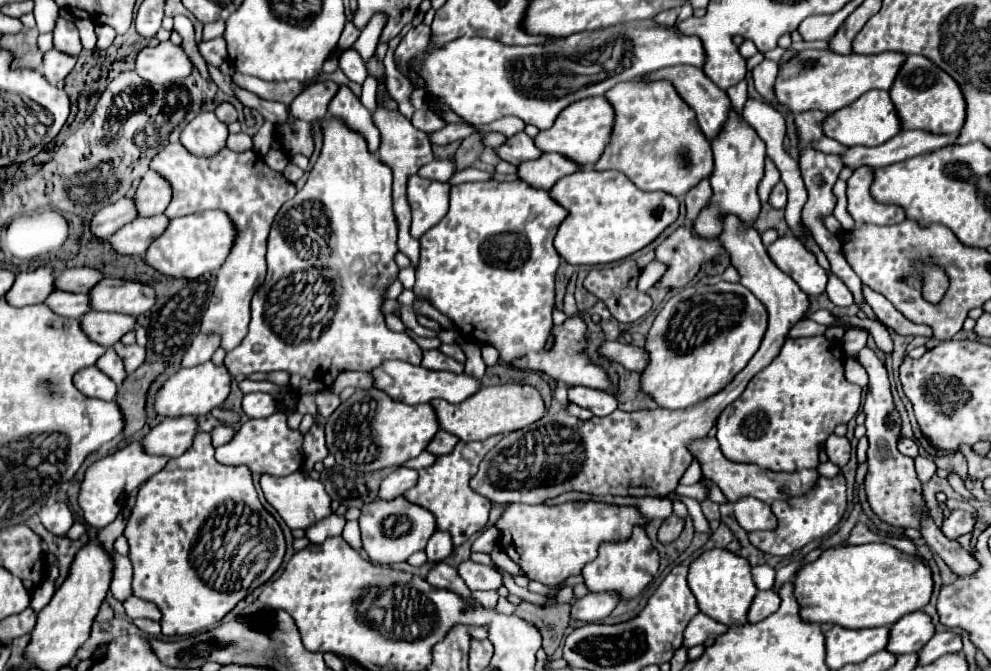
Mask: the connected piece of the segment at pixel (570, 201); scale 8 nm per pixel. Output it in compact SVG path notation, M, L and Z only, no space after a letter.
M582 169L576 175L562 177L552 189L550 195L554 201L558 201L562 207L570 211L570 215L560 225L554 247L558 249L560 257L566 259L572 265L602 265L620 261L642 247L650 245L666 227L670 227L680 213L680 203L674 195L662 193L662 191L642 191L638 189L626 175L620 171L596 171L596 169Z

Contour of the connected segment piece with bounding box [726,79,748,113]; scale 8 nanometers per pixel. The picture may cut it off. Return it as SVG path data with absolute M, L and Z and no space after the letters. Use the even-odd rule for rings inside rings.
M742 79L738 85L734 85L734 87L730 87L730 89L726 91L728 97L730 97L730 101L732 101L732 107L734 107L736 111L740 111L740 113L742 113L742 107L744 107L746 99L748 99L746 87L748 87L748 81Z

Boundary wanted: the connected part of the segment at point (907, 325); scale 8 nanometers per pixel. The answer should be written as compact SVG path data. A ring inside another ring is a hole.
M862 285L862 295L866 297L866 303L872 307L872 311L878 315L878 319L880 319L886 327L898 331L900 335L932 337L932 327L930 327L930 325L916 325L916 323L908 321L900 311L896 311L896 309L892 307L892 303L890 303L884 295L872 291L868 285Z

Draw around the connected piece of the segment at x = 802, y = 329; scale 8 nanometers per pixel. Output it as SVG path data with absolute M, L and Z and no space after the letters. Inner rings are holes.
M803 319L798 322L790 331L788 332L788 337L786 340L793 339L796 337L808 337L814 335L821 335L827 329L826 326L817 324L810 319Z

